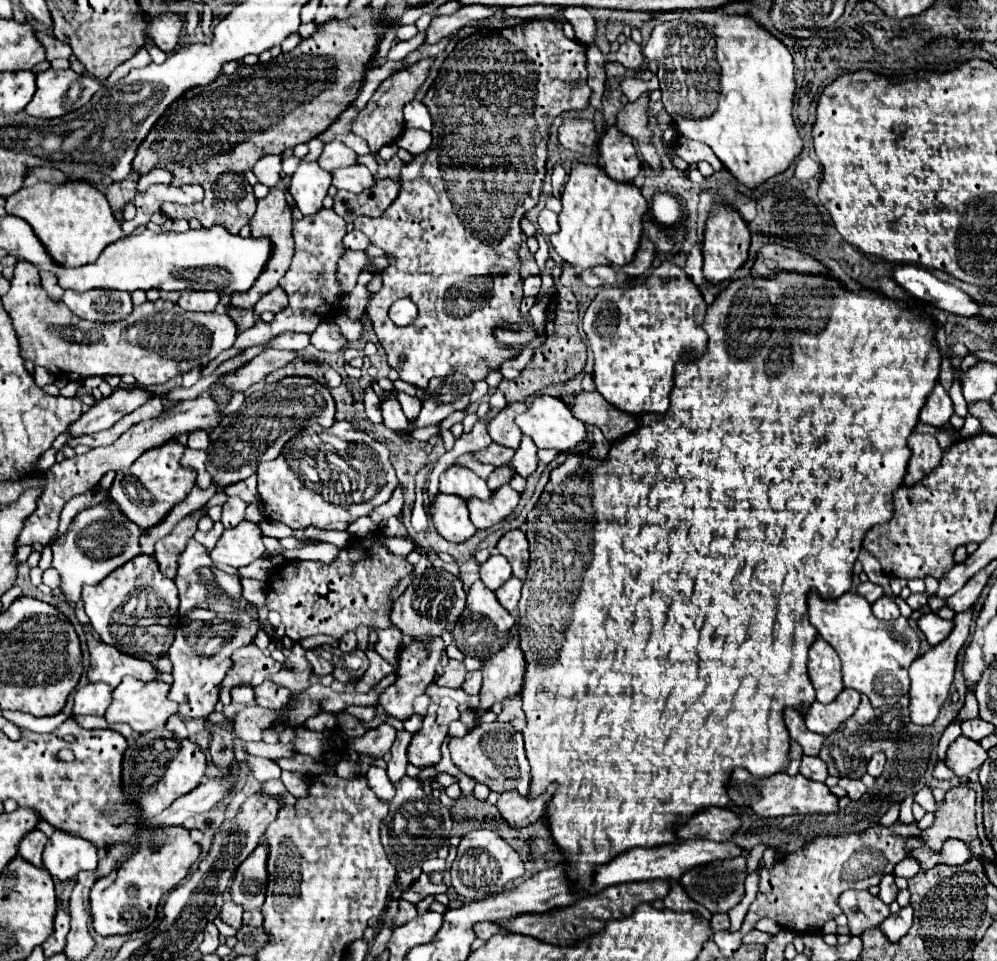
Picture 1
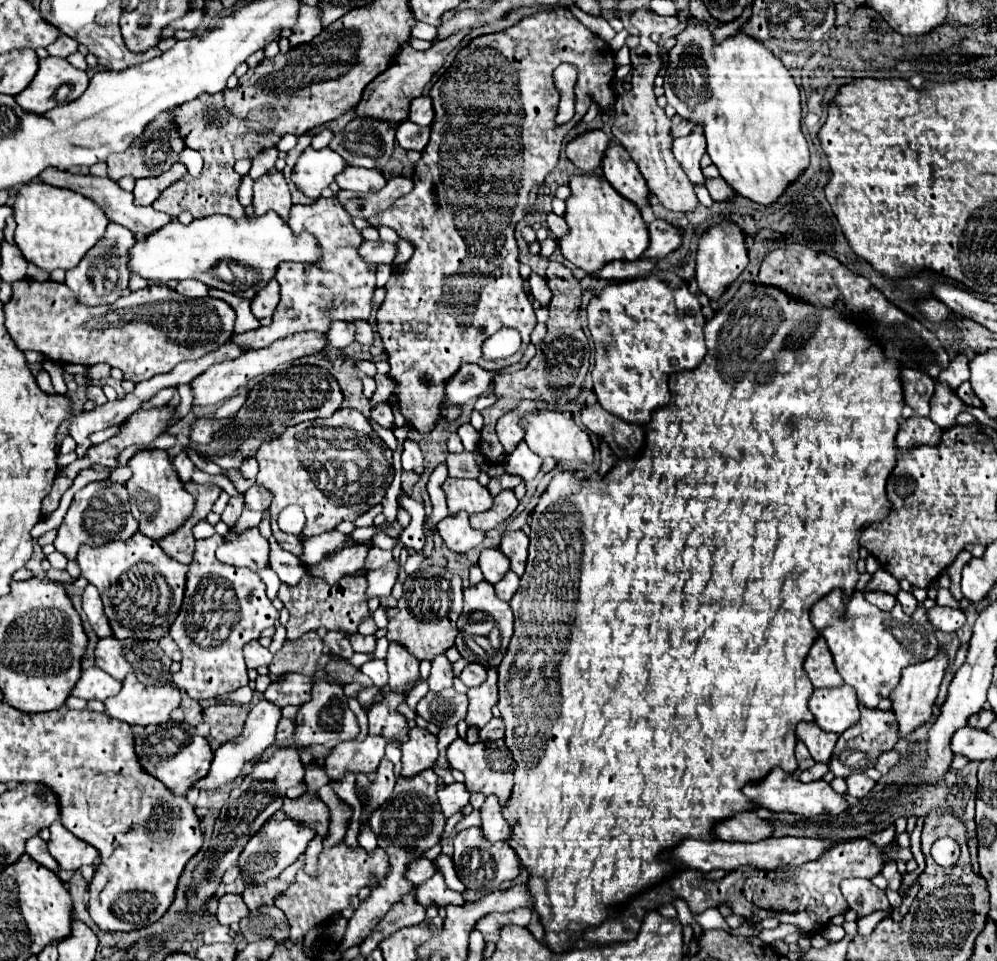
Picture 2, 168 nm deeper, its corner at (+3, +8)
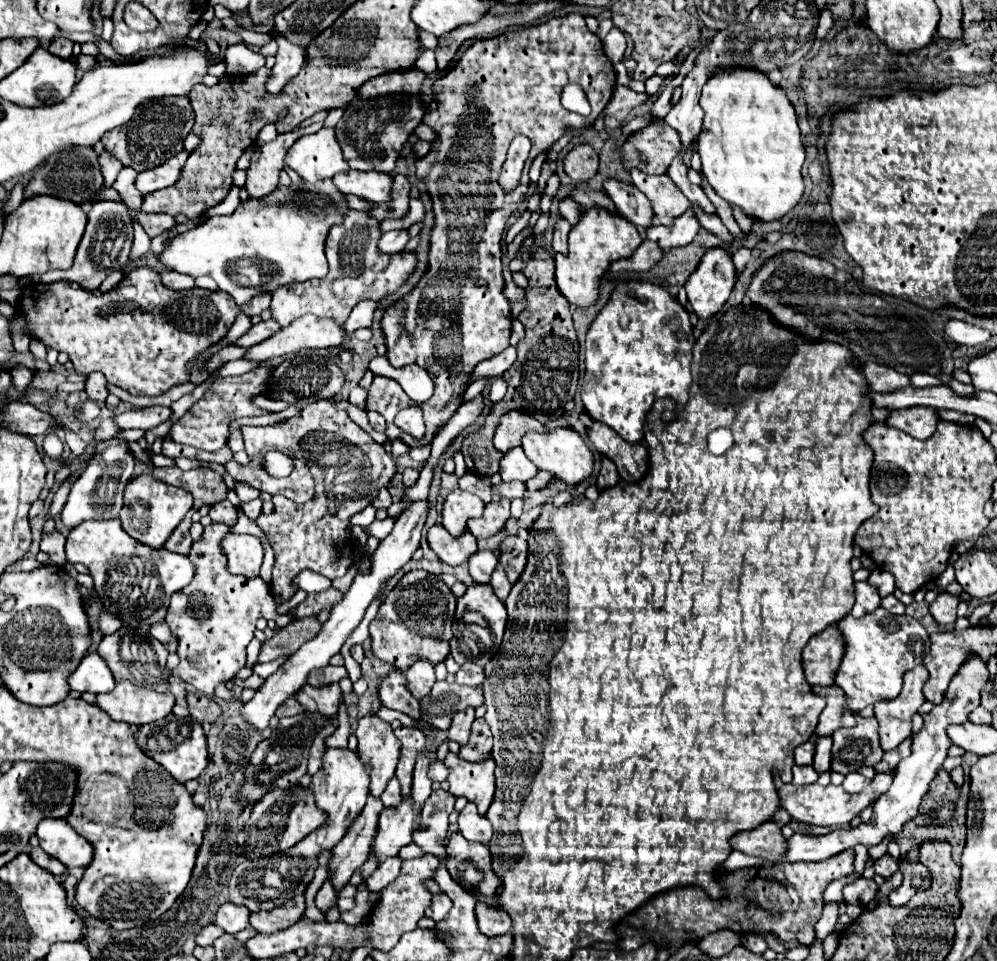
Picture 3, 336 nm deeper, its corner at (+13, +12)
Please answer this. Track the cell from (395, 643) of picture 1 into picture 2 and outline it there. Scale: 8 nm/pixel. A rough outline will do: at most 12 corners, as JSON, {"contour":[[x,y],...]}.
{"contour":[[392,644],[386,654],[388,686],[408,692],[416,680],[420,660],[402,644]]}

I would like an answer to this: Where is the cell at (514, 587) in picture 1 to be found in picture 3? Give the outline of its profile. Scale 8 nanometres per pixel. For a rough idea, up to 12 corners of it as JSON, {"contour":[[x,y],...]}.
{"contour":[[502,564],[496,566],[490,586],[500,600],[510,594]]}

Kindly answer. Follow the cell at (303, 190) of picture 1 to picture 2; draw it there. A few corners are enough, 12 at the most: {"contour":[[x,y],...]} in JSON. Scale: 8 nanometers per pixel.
{"contour":[[306,148],[292,182],[316,200],[346,162],[334,150]]}

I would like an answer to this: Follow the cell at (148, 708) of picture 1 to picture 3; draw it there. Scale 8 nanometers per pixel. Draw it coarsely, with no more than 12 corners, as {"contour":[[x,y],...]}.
{"contour":[[130,680],[98,694],[112,720],[142,726],[172,714],[174,696]]}

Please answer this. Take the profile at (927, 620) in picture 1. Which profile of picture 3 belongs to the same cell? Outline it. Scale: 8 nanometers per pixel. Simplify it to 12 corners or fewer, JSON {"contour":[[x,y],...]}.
{"contour":[[942,592],[930,604],[940,624],[954,624],[960,596]]}

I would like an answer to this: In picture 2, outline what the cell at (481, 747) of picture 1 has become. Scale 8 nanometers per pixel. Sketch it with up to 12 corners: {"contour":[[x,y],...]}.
{"contour":[[504,740],[448,746],[450,766],[470,792],[512,792],[516,760]]}

